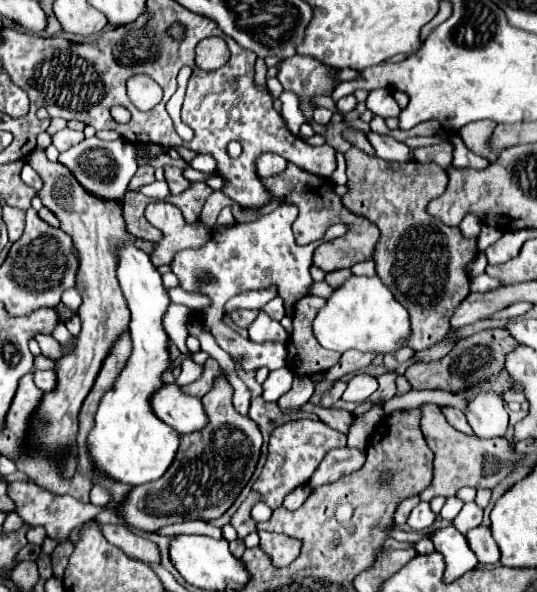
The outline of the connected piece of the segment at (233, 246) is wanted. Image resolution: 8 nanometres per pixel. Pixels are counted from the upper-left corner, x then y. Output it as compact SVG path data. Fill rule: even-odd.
M281 204L273 212L259 216L253 222L243 222L243 224L233 224L231 228L225 228L223 232L213 232L211 238L201 246L201 248L189 248L181 250L175 254L171 262L171 272L179 278L179 286L185 292L195 292L203 294L211 300L209 308L197 310L195 316L203 330L213 334L215 342L229 352L233 358L239 360L241 368L245 372L267 366L267 368L283 368L287 364L287 344L285 342L261 342L255 344L249 338L243 338L237 330L227 326L223 322L225 318L225 302L245 290L251 288L267 288L271 284L279 286L281 298L287 302L297 302L301 300L309 286L313 284L309 266L313 258L315 246L329 240L335 240L347 232L347 226L343 224L333 224L327 228L325 236L313 244L299 246L293 238L293 222L297 218L299 210L295 204Z

